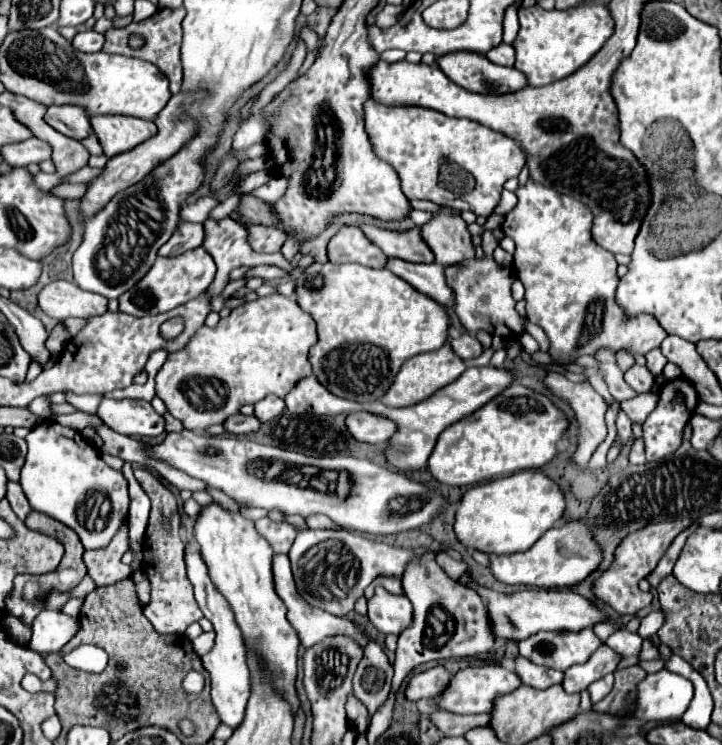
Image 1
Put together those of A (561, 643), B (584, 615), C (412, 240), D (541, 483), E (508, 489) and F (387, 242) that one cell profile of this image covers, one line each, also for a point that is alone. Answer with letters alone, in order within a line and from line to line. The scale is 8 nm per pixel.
A
B
C F
D E

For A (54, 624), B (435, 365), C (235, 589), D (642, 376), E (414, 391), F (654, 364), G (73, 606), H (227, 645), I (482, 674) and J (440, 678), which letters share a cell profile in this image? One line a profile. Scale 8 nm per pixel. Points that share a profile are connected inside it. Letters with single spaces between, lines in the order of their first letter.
A
B E
C
D
F
G
H
I
J

